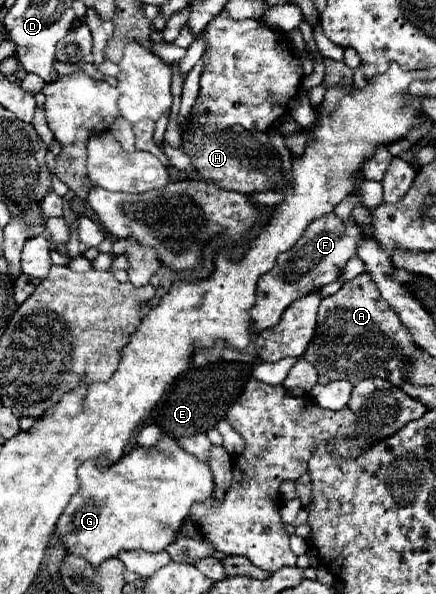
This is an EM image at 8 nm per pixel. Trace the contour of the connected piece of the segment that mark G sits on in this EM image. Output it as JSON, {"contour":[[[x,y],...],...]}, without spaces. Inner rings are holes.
{"contour":[[[162,435],[154,447],[136,445],[108,469],[86,461],[78,477],[80,491],[58,519],[56,533],[68,553],[84,557],[94,567],[120,551],[164,551],[176,539],[190,507],[206,501],[214,491],[210,465],[186,453],[168,435]]]}

